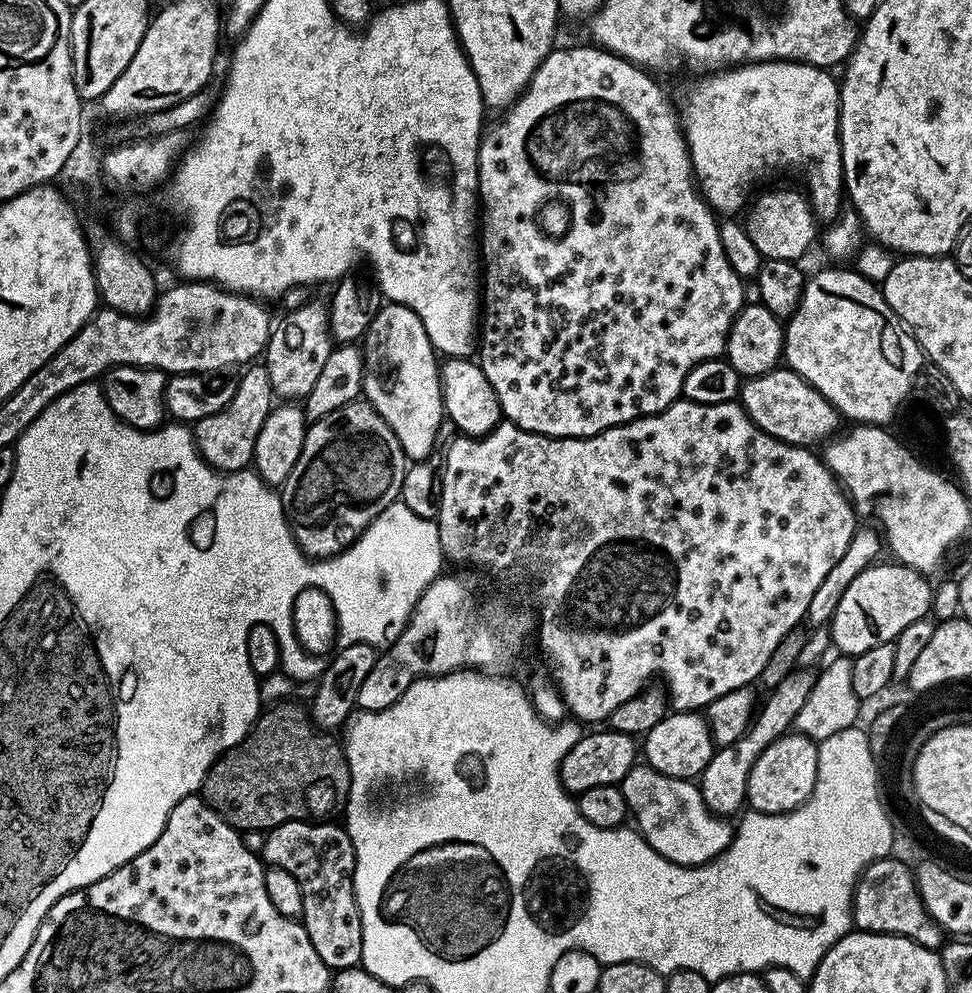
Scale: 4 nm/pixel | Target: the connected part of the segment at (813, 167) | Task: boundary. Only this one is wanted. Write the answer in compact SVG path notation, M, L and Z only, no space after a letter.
M741 64L731 70L707 73L706 78L696 78L685 90L684 101L678 104L678 115L688 150L692 153L692 170L698 177L698 187L709 208L717 213L724 212L720 214L736 214L740 207L743 209L749 203L748 192L757 191L756 183L763 176L784 172L795 164L808 164L807 191L812 211L820 218L837 215L836 200L845 199L846 189L838 151L838 84L828 80L828 76L827 71L812 64Z

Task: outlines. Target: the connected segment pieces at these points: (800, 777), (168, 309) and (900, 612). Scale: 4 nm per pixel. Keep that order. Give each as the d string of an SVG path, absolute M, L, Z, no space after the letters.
M789 734L779 736L754 762L748 779L747 807L753 812L778 814L792 812L808 800L816 785L818 774L818 744L808 736Z
M179 282L173 288L168 288L159 293L156 306L151 313L143 318L127 316L118 310L104 306L95 312L87 322L82 326L82 330L78 330L78 334L74 334L74 338L70 338L70 342L66 342L62 346L62 350L58 353L58 361L60 360L60 392L68 392L74 386L79 384L87 384L95 381L97 378L103 377L104 373L110 368L116 367L118 364L135 364L137 368L158 368L165 374L209 374L208 372L220 372L216 374L224 374L227 368L232 368L235 364L244 364L248 366L253 363L263 353L268 346L268 336L272 333L273 317L268 317L268 312L263 303L259 299L245 296L239 292L229 292L228 289L219 287L211 282Z
M876 562L862 570L842 594L830 623L837 653L854 658L870 650L870 646L891 644L910 622L918 622L929 615L928 607L932 604L929 577L899 562L882 563Z

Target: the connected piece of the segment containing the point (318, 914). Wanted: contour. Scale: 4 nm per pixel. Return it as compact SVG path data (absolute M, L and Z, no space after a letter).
M287 820L282 822L282 826L269 828L265 835L262 860L268 868L281 868L286 870L286 874L294 874L300 883L304 899L302 923L310 934L310 942L314 942L314 950L318 950L318 958L322 958L322 962L326 962L326 966L333 970L355 968L362 958L362 918L352 881L355 870L354 846L344 826L328 823L332 822Z

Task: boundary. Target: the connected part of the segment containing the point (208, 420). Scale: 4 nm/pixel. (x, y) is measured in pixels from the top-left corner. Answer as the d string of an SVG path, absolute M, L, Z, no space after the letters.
M253 363L245 372L248 373L236 384L236 393L232 401L222 410L197 420L194 424L196 449L200 451L201 458L218 472L237 472L239 468L247 468L252 464L258 430L262 430L262 422L266 422L269 412L274 407L270 374L263 363Z

